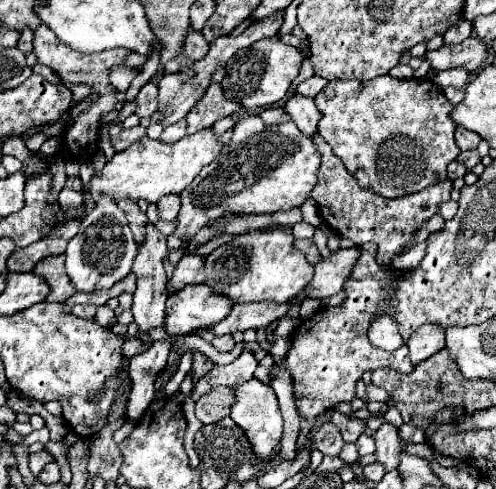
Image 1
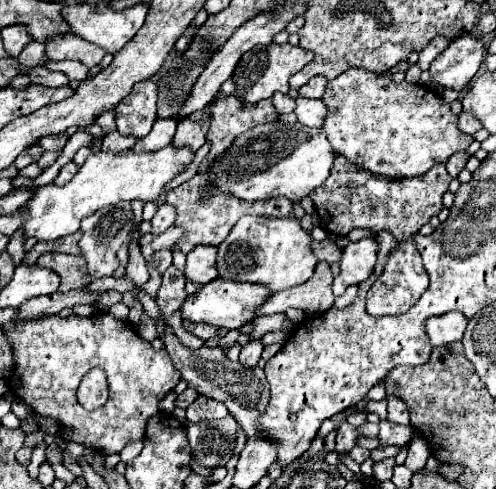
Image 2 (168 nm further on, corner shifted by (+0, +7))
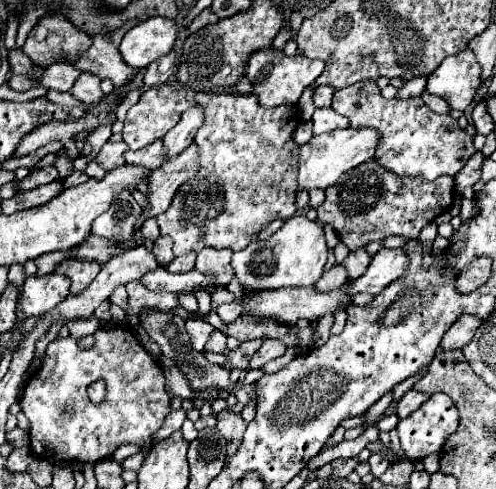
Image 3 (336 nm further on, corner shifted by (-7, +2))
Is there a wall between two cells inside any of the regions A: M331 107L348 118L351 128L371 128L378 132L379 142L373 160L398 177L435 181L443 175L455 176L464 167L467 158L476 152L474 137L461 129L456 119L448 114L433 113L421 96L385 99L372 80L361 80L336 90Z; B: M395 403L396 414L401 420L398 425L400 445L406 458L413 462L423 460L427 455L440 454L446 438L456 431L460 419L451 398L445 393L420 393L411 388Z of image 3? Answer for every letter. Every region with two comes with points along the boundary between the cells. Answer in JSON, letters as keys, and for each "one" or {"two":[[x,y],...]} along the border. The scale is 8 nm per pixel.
{"A":"one","B":{"two":[[430,394],[409,416],[401,420]]}}

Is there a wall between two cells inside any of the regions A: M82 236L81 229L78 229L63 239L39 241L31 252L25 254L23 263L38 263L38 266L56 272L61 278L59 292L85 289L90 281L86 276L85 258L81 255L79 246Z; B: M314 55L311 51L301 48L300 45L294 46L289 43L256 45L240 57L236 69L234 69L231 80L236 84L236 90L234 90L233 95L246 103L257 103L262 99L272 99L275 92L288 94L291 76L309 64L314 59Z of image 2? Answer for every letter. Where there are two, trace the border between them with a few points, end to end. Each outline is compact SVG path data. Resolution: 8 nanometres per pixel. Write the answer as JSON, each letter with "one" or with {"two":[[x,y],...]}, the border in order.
{"A":{"two":[[80,255],[45,251],[37,259],[37,262]]},"B":"one"}

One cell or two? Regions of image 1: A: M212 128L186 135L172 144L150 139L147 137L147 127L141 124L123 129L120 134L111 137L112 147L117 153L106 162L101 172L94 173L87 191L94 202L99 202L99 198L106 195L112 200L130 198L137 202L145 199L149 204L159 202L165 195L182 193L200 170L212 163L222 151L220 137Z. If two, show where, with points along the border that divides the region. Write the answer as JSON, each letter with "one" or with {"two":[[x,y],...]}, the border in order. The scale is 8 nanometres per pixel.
{"A":{"two":[[146,136],[142,136],[123,150],[117,152]]}}

